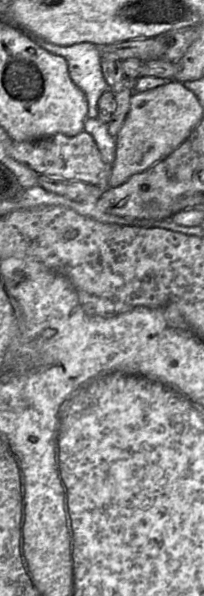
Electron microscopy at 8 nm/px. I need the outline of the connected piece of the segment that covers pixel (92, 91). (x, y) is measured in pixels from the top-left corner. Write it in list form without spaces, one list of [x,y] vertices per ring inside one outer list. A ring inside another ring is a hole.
[[[27,34],[27,36],[47,52],[66,59],[71,80],[86,96],[87,116],[97,118],[98,100],[107,89],[110,89],[102,73],[99,47],[92,43],[59,46],[34,35]]]

